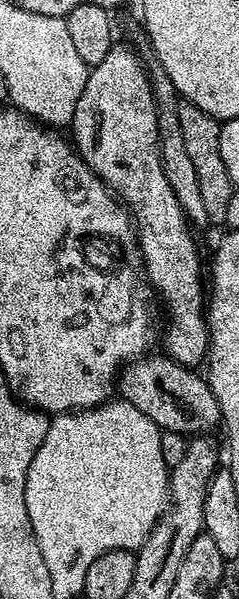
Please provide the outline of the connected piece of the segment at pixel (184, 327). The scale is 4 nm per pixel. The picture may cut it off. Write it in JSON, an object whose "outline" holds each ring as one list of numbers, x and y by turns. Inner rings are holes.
{"outline":[[113,43,110,54,106,54,102,62,91,65,86,78,86,90,82,90,82,98,78,98,78,110,74,110,70,140,80,159,108,187,109,192,123,201,127,211,134,217,134,240,140,243,140,256,148,271,147,283,154,292,156,287,168,311,163,351,179,364,200,366,205,363,208,354,209,330,206,319,206,280,200,277,200,252,192,237,194,229,184,217,182,206,178,206,178,198,174,198,174,190,170,190,170,182,166,182,166,174,162,170,156,103,152,97,148,72,135,51,127,43,124,44]]}

